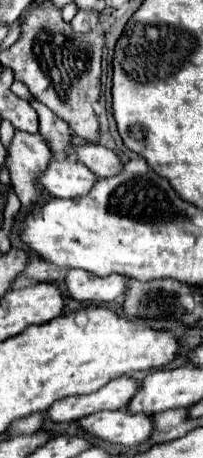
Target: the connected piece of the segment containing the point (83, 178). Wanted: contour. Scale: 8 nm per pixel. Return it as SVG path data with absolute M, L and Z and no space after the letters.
M52 159L52 163L38 175L38 181L40 189L48 195L68 199L86 195L98 177L72 159Z

